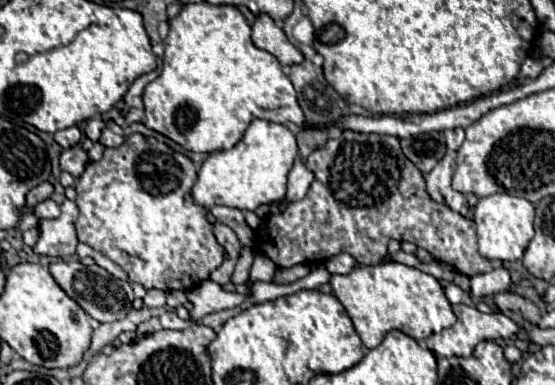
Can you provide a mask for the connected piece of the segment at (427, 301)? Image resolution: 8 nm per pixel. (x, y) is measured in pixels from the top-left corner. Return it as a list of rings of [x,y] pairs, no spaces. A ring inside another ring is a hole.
[[[377,264],[377,266],[361,266],[351,274],[331,276],[333,294],[345,306],[353,326],[367,348],[375,348],[381,344],[387,332],[399,330],[411,338],[425,340],[429,334],[435,334],[443,328],[455,324],[455,314],[451,304],[441,288],[441,284],[417,268],[405,264]]]

